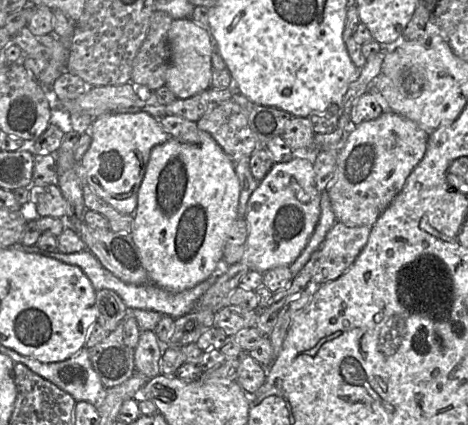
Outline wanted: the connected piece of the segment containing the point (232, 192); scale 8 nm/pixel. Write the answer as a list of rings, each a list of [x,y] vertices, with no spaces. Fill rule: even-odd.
[[[196,129],[154,146],[138,190],[131,231],[150,282],[170,292],[182,292],[208,279],[223,259],[227,235],[238,219],[240,193],[235,164],[207,132]]]

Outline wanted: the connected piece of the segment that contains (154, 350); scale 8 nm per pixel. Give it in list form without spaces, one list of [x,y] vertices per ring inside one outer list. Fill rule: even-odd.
[[[154,330],[141,331],[138,344],[134,350],[136,371],[151,379],[161,373],[160,362],[163,345]]]

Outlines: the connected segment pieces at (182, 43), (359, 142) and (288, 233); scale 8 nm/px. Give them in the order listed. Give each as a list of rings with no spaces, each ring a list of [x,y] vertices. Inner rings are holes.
[[[191,18],[173,20],[168,31],[170,61],[165,86],[178,98],[187,99],[211,87],[211,34]]]
[[[389,110],[374,120],[352,126],[340,147],[337,168],[327,187],[337,221],[347,226],[372,227],[422,160],[428,135],[415,122]]]
[[[311,149],[307,152],[296,152],[289,162],[274,163],[265,178],[252,193],[245,213],[248,225],[248,236],[245,251],[241,258],[250,270],[265,273],[280,266],[290,266],[302,253],[310,236],[312,235],[321,213],[321,193],[316,187],[313,156],[316,152]]]

